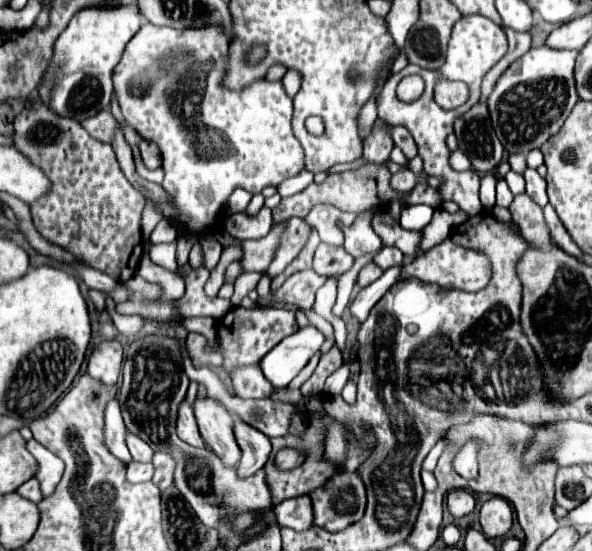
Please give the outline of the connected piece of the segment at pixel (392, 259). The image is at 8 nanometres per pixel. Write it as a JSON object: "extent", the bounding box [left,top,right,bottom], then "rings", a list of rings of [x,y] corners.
{"extent":[373,248,403,270],"rings":[[[383,248],[375,258],[373,258],[373,262],[381,268],[381,270],[387,270],[387,268],[391,268],[391,266],[399,266],[399,264],[403,264],[403,254],[399,252],[399,248]]]}

